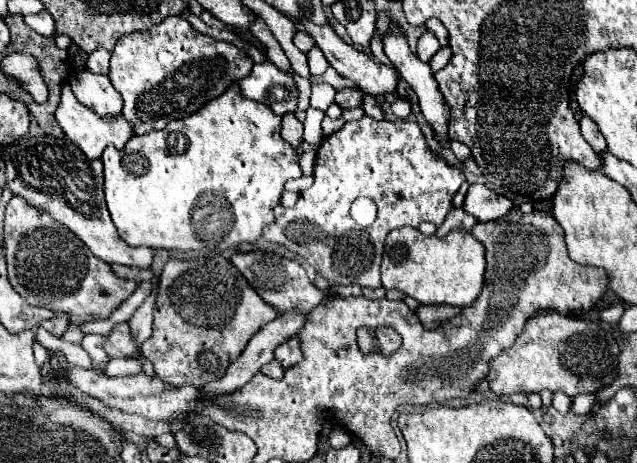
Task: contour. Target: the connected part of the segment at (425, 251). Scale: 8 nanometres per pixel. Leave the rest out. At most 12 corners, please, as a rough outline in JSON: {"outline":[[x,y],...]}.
{"outline":[[463,229],[385,239],[383,287],[471,305],[483,245]]}

